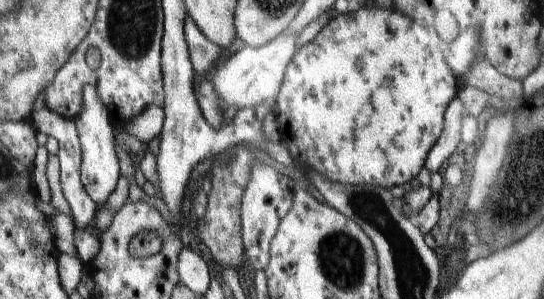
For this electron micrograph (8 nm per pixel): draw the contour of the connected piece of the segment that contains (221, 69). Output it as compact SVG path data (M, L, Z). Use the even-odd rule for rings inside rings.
M284 31L271 42L260 47L244 47L237 51L229 60L219 61L213 74L213 86L217 91L225 110L229 106L237 106L238 110L258 104L275 107L276 98L280 91L281 83L285 78L287 65L298 50L297 39L299 33Z

